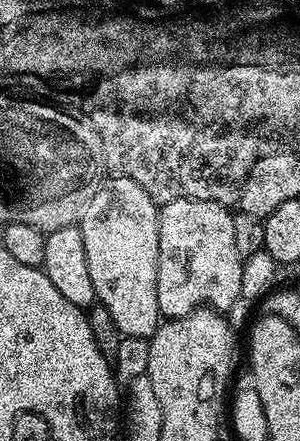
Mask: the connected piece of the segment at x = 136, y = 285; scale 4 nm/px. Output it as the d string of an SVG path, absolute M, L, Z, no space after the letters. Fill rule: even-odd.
M119 176L109 177L100 183L98 192L80 215L79 228L82 244L86 244L86 264L94 284L96 302L110 311L110 317L123 336L150 339L162 321L158 308L158 216L157 202L148 195L146 188L134 180Z

